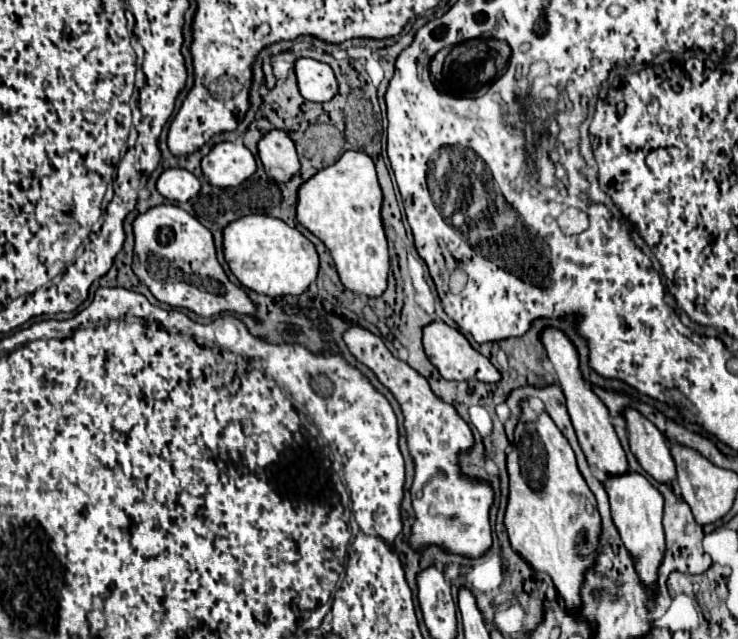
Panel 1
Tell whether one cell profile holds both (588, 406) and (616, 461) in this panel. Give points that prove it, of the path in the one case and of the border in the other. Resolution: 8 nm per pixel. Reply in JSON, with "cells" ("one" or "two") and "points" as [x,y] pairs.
{"cells":"one","points":[[604,451]]}

